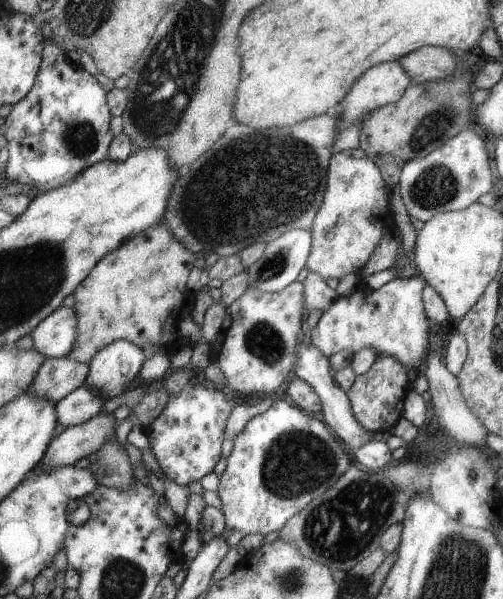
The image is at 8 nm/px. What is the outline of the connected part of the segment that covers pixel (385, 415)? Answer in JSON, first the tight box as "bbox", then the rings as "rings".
{"bbox":[346,354,407,432],"rings":[[[381,354],[374,359],[371,367],[353,380],[346,391],[351,411],[356,420],[370,432],[390,431],[402,417],[405,391],[407,391],[407,374],[403,364],[390,355]]]}

